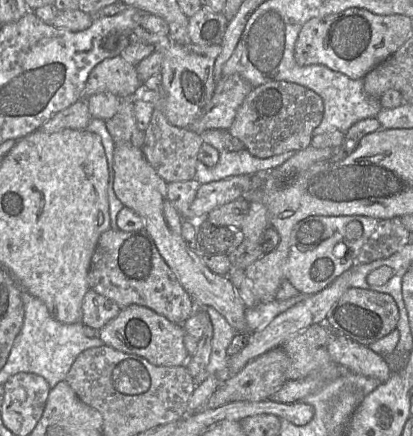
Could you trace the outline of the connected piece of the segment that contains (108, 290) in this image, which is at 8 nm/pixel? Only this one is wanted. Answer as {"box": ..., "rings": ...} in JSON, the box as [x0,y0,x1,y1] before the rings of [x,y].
{"box":[87,228,197,325],"rings":[[[110,228],[103,232],[92,256],[87,280],[90,290],[114,301],[121,309],[132,304],[145,306],[177,325],[183,325],[197,310],[145,229],[125,232]]]}

